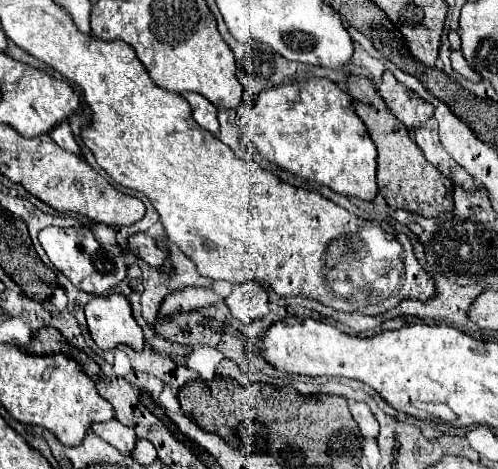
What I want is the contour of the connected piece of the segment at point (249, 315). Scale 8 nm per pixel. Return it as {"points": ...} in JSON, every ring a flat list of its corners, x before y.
{"points":[[247,281,237,285,231,295,225,299,231,315,243,323,251,323,269,313,267,293,257,281]]}

